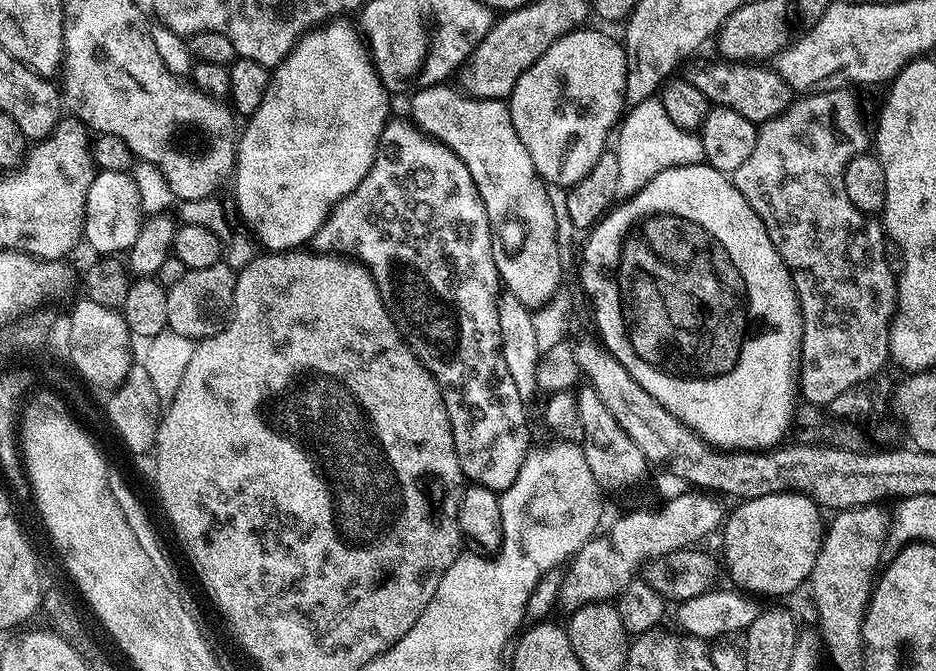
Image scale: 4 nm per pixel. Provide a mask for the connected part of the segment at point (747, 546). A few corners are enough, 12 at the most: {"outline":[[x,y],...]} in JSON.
{"outline":[[800,492],[735,505],[722,524],[739,591],[805,587],[824,541]]}

